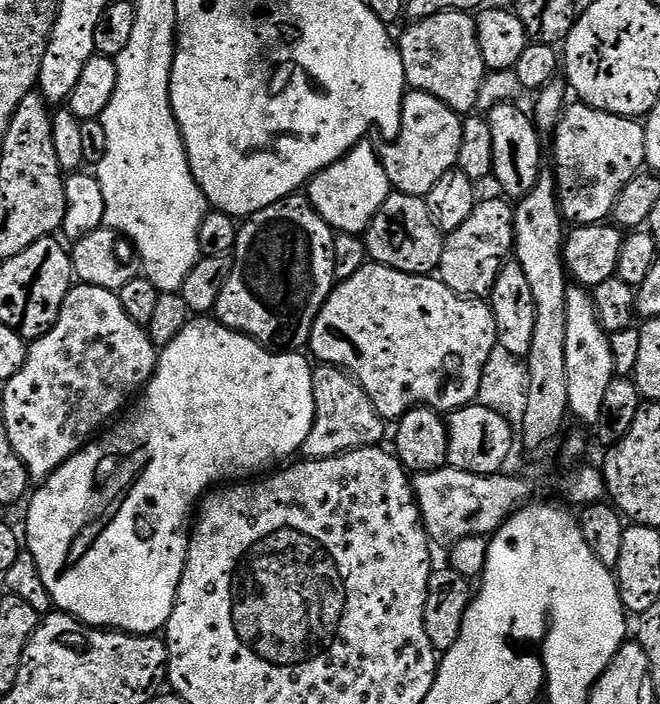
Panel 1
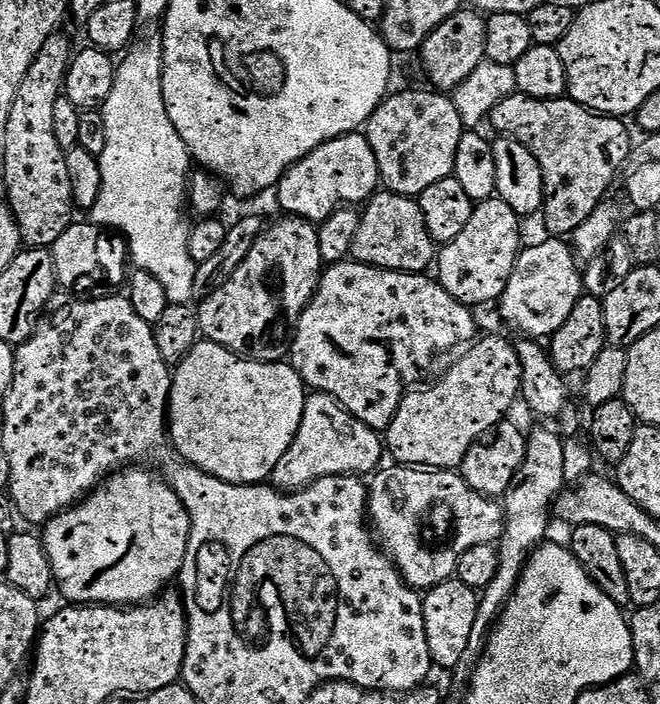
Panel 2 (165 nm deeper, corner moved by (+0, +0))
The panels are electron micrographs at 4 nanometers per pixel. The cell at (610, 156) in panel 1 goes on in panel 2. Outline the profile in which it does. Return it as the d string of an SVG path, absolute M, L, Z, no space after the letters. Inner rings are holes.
M513 94L505 98L499 105L491 110L490 124L497 128L500 136L508 136L512 140L520 140L528 145L530 151L534 154L534 158L538 158L538 166L542 166L542 174L544 175L544 207L542 209L542 217L544 216L544 228L549 237L552 238L568 238L571 237L574 230L578 230L578 226L582 226L582 222L586 222L586 218L590 218L590 214L594 214L594 210L598 205L605 203L608 191L612 188L612 183L616 180L616 175L624 168L624 163L628 160L628 155L632 152L632 140L628 137L628 128L623 119L614 116L605 116L599 112L591 112L588 108L583 108L581 104L576 103L571 98L561 98L559 100L539 100L538 98L530 98Z

